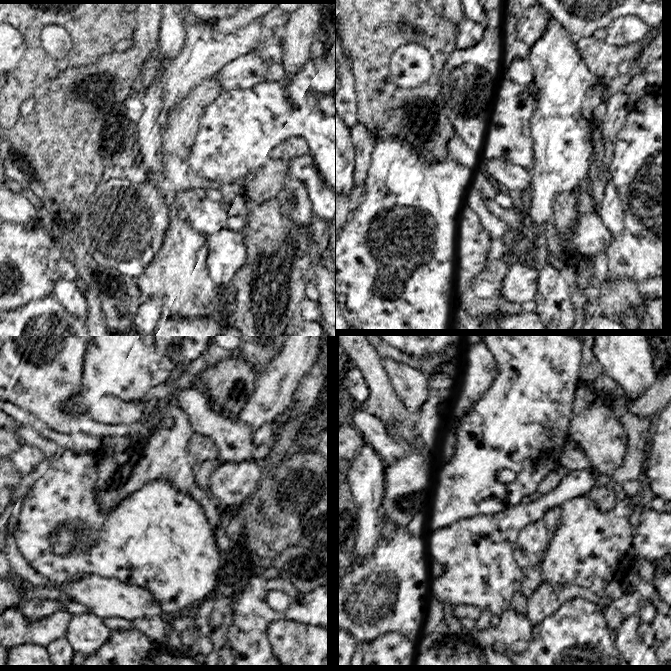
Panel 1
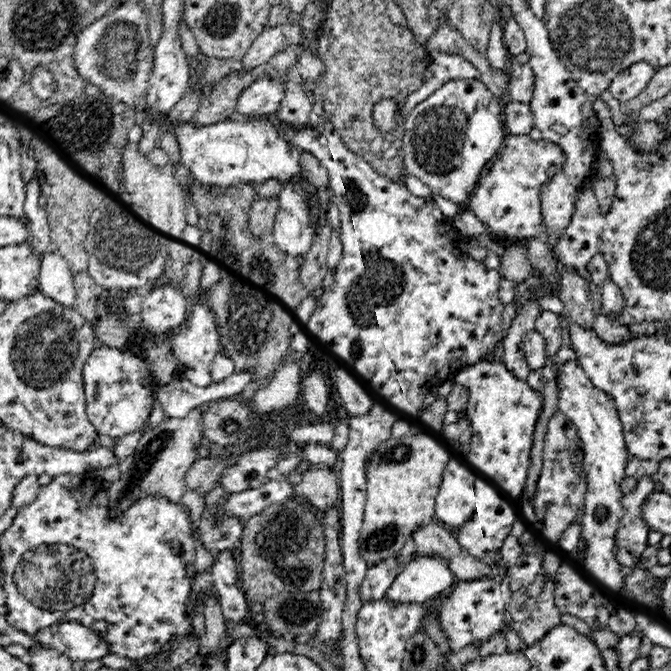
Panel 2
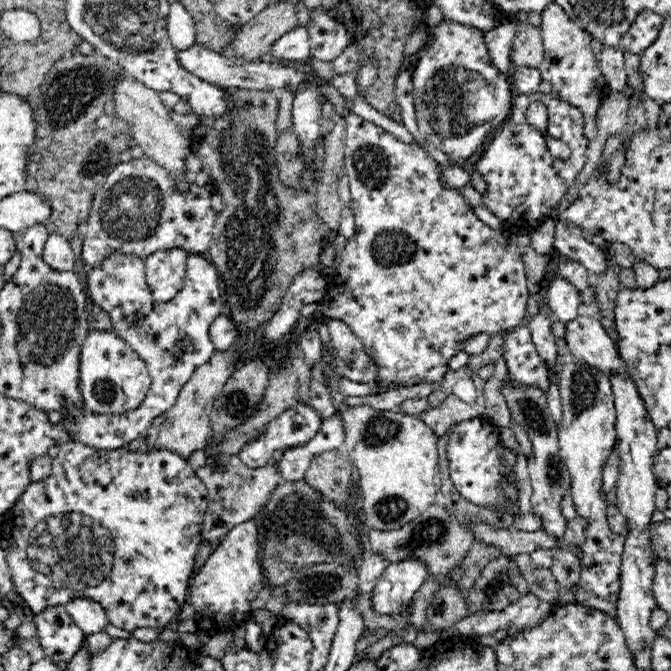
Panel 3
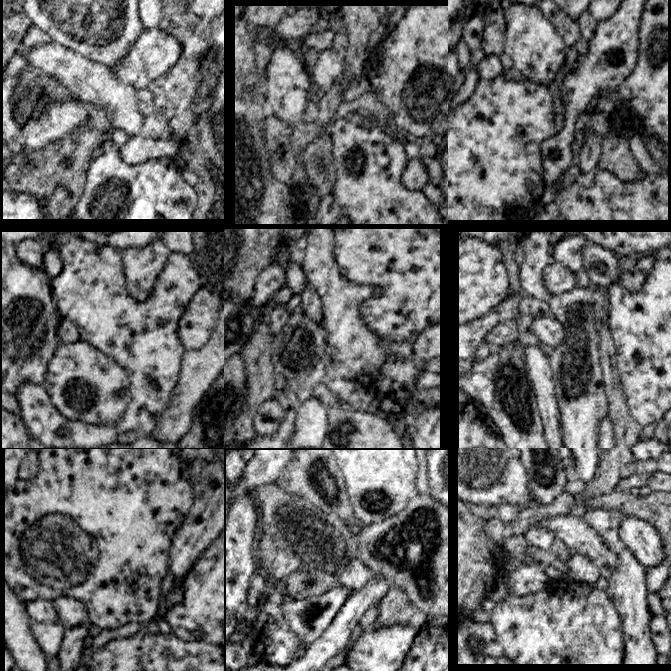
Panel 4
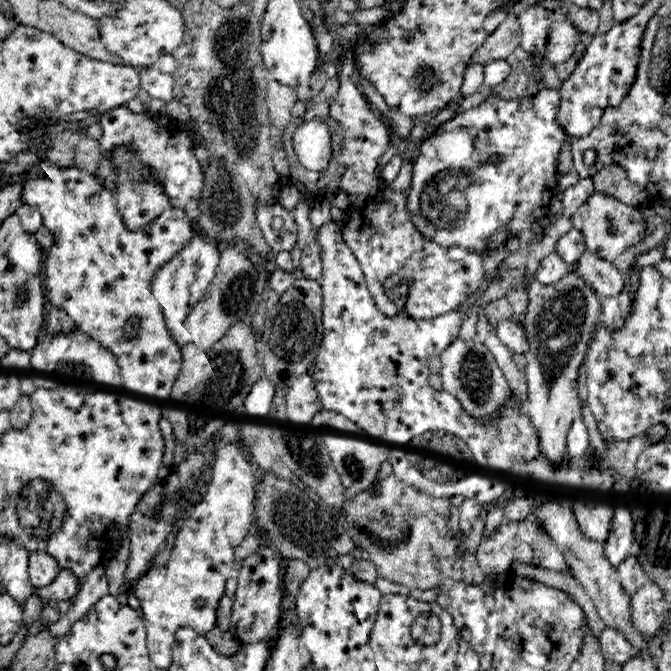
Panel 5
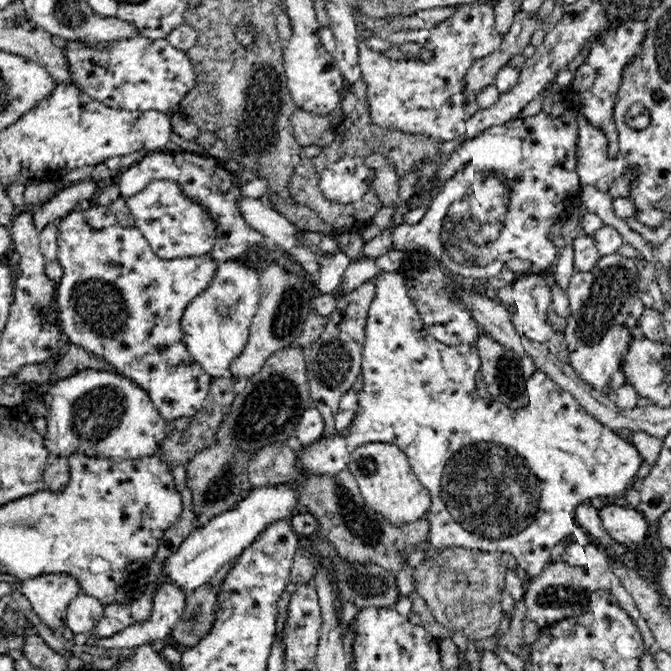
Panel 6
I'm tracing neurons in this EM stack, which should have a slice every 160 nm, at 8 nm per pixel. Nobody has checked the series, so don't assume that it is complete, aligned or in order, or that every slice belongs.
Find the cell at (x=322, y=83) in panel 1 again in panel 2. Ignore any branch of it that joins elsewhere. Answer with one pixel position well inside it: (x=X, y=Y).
(x=296, y=111)

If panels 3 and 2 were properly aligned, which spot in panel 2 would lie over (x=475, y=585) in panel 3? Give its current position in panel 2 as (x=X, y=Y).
(x=462, y=622)

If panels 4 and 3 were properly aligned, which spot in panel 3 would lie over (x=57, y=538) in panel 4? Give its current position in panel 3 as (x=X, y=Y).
(x=71, y=539)

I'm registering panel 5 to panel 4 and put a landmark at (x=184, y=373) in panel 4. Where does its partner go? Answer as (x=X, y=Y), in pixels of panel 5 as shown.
(x=178, y=362)

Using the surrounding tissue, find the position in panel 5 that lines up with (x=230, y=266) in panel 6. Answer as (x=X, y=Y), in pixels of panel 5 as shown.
(x=197, y=224)

